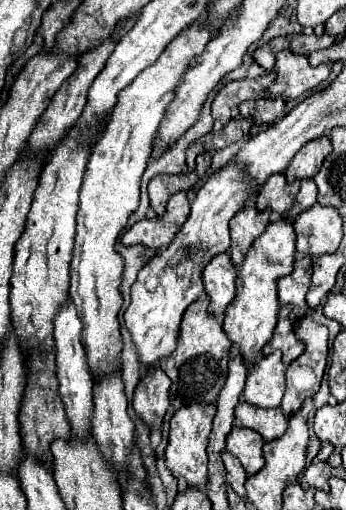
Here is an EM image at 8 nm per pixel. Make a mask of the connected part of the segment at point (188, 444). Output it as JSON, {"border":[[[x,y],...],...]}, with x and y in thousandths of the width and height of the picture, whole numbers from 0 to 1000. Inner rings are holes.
{"border":[[[552,792],[517,800],[494,820],[494,843],[488,843],[488,871],[477,882],[477,910],[494,922],[506,937],[535,937],[546,953],[592,961],[598,945],[598,855],[610,847],[621,816],[616,792]]]}

